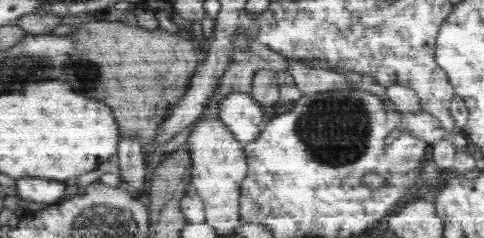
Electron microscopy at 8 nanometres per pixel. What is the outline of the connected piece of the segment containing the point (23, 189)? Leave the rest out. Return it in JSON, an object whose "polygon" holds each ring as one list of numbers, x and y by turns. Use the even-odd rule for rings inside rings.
{"polygon":[[18,179,16,181,16,195,22,200,36,203,58,203,64,199,64,193,71,192,62,181,52,179]]}

